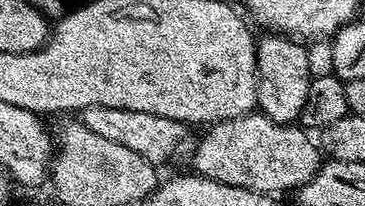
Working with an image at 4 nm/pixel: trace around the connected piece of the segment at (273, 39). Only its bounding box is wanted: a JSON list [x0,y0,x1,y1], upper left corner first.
[257,35,310,123]

